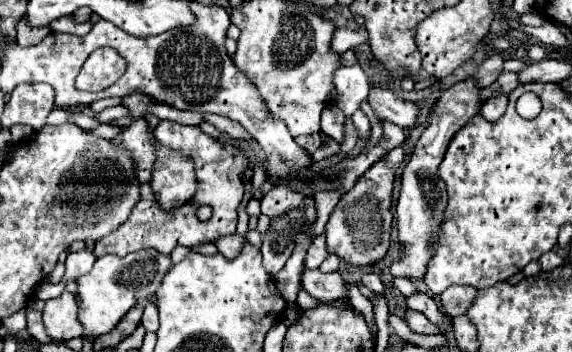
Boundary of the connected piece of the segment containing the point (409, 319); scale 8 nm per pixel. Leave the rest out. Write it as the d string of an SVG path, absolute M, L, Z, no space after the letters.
M407 310L405 322L407 322L409 328L415 330L417 334L419 334L419 332L423 332L423 334L435 334L435 332L437 332L437 326L431 324L423 314L419 314L419 312L415 312L415 310Z

